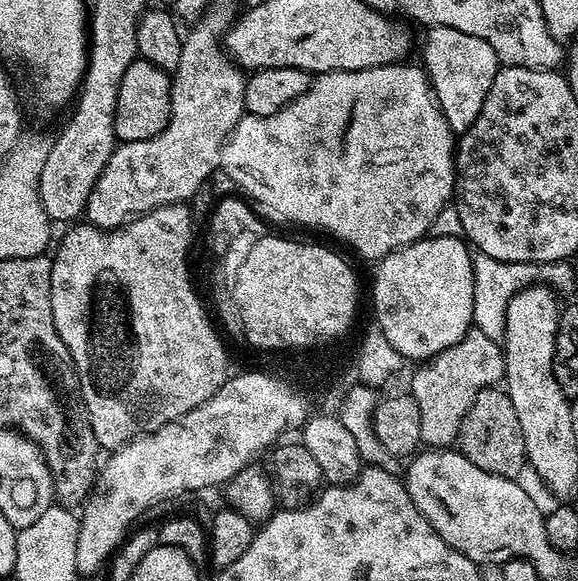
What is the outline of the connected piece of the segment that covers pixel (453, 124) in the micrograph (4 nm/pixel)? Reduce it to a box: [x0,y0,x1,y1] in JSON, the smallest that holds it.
[420,26,500,135]

